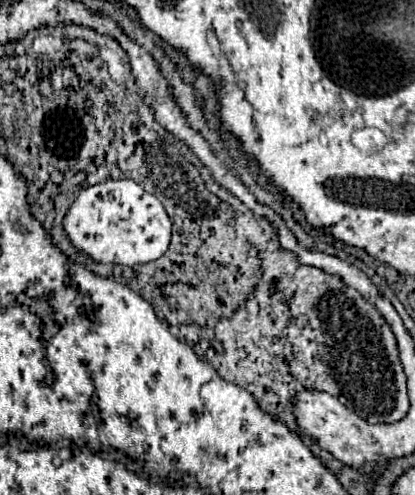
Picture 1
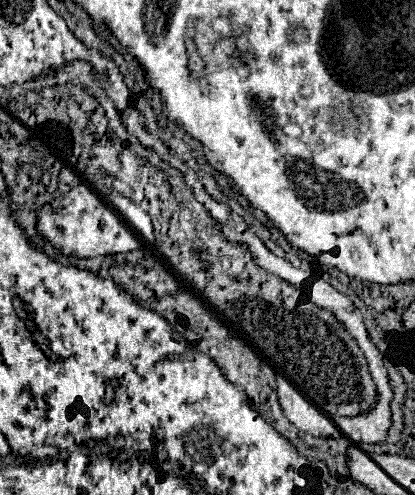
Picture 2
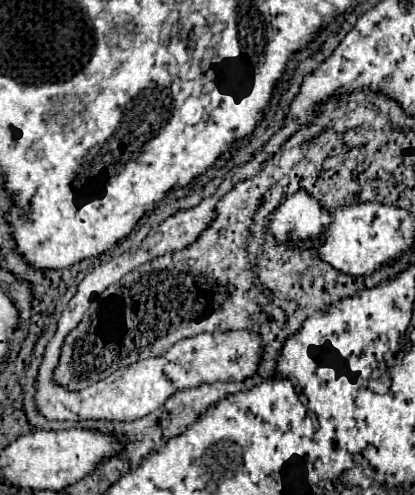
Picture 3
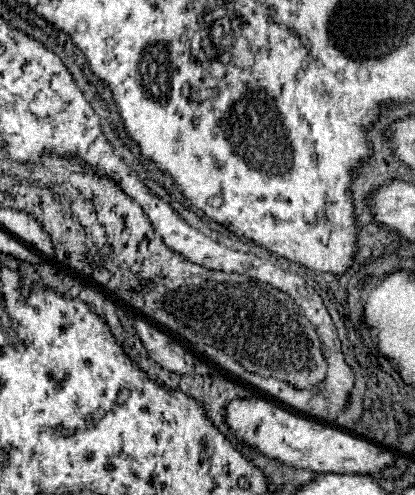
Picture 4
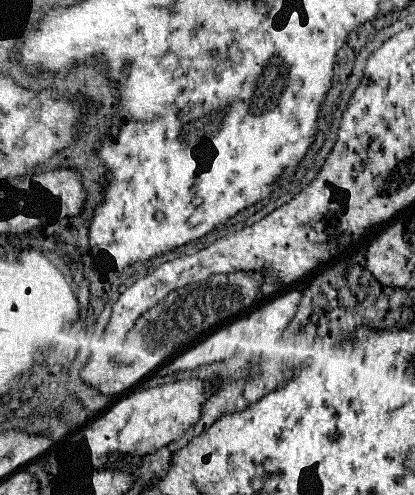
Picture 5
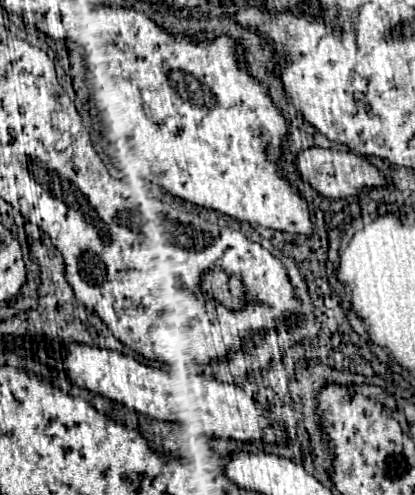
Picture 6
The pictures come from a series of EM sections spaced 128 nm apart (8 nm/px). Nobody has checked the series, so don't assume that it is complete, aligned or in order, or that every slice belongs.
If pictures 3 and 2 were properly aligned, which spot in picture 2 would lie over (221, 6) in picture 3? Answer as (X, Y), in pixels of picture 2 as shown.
(185, 10)

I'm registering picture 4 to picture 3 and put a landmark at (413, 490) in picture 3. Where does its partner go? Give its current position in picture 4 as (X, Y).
(1, 477)

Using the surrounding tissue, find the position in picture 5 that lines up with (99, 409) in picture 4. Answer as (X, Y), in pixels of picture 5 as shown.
(309, 414)

